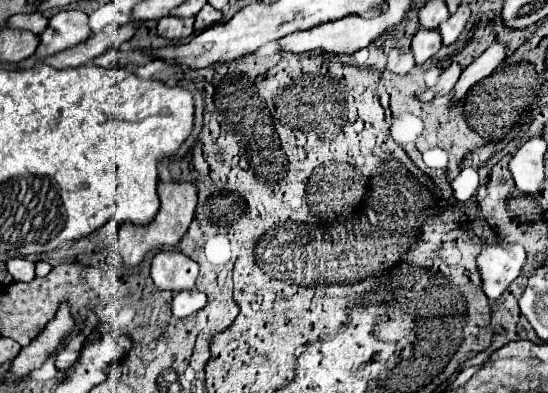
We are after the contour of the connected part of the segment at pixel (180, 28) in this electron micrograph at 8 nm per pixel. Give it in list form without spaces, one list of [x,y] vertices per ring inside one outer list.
[[[163,17],[157,23],[157,35],[167,37],[171,41],[181,41],[193,35],[193,17],[181,19],[181,17]]]

